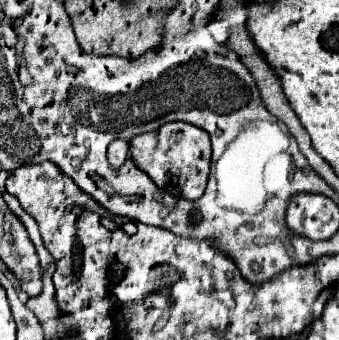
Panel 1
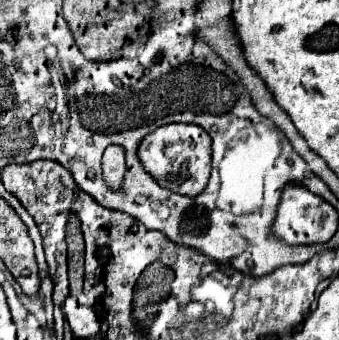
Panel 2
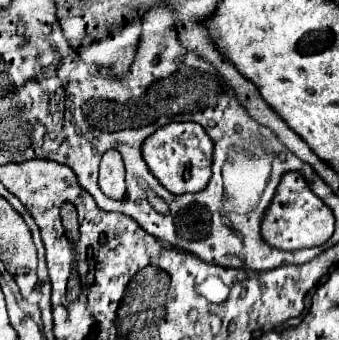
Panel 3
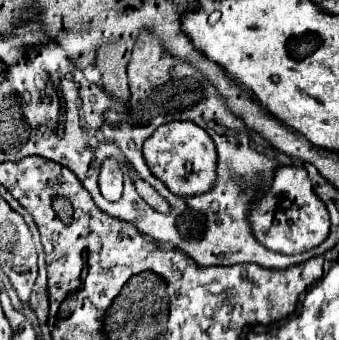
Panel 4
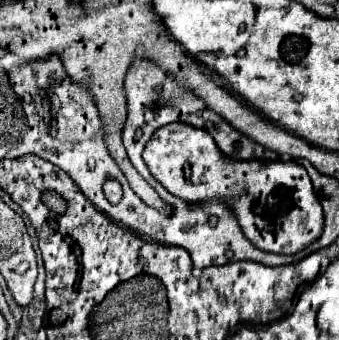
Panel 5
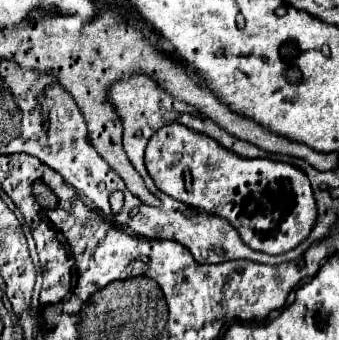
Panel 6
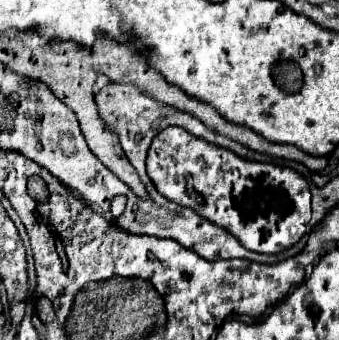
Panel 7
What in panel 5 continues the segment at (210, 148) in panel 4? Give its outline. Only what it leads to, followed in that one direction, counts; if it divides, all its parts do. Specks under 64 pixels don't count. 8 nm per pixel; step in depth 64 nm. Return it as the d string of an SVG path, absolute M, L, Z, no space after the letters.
M172 122L154 132L144 148L144 162L150 174L174 196L188 202L188 196L224 196L228 200L228 172L240 168L240 160L220 154L220 148L208 136L208 132L186 126L182 122Z

